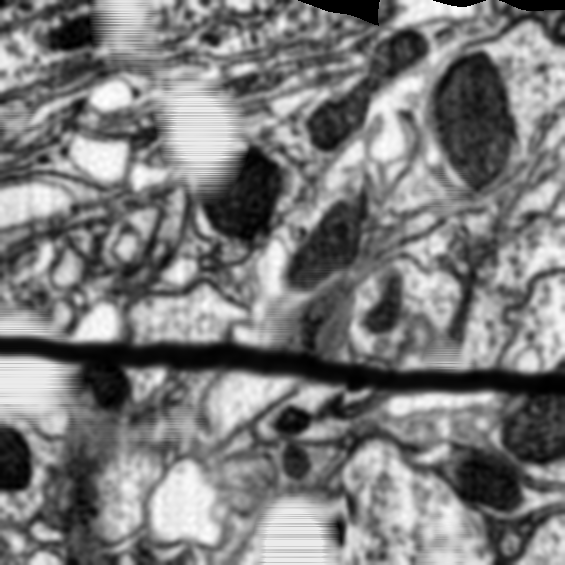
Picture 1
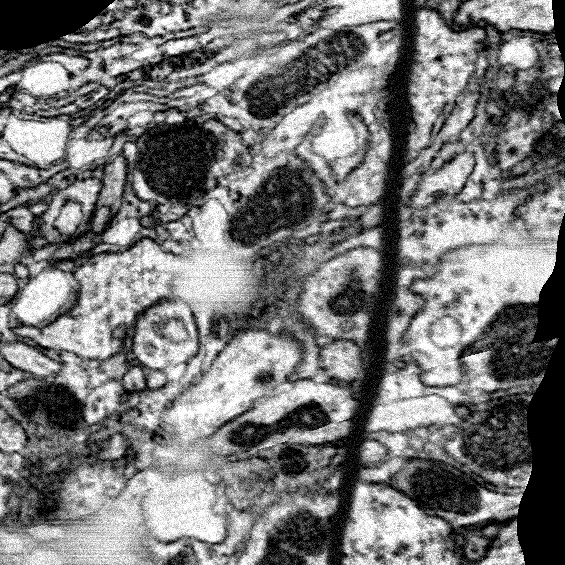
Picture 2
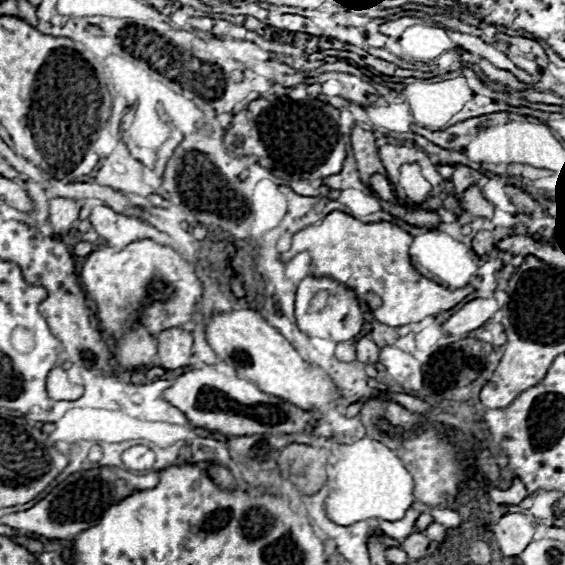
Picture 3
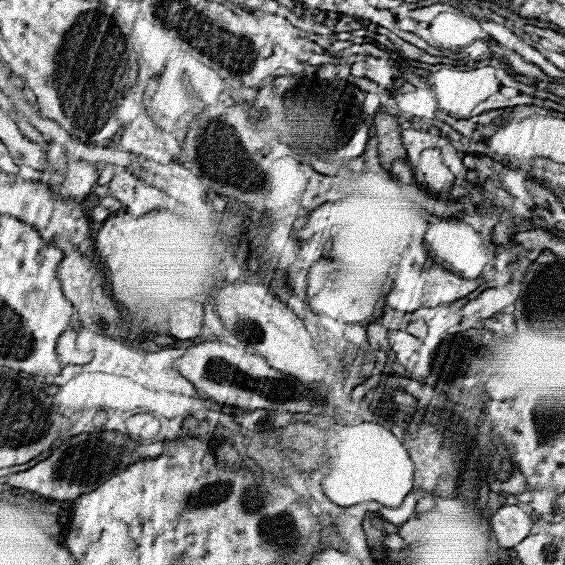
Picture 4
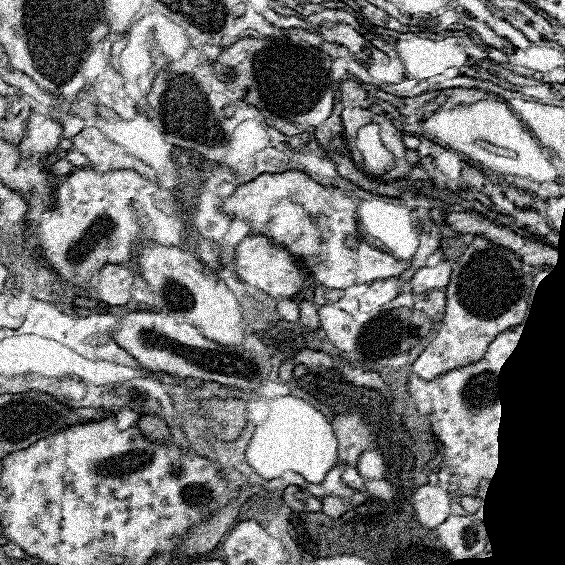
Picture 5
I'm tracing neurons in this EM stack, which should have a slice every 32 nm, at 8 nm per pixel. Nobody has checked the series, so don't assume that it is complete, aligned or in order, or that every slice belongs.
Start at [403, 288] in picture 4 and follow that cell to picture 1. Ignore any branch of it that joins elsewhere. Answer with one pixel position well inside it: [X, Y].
[166, 333]

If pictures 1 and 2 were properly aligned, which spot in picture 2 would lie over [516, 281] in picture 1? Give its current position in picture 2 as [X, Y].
[423, 255]

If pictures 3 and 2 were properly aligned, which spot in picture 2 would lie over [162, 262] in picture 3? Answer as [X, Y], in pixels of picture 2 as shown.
[345, 274]

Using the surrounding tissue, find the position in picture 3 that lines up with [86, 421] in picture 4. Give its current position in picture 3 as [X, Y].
[82, 457]

